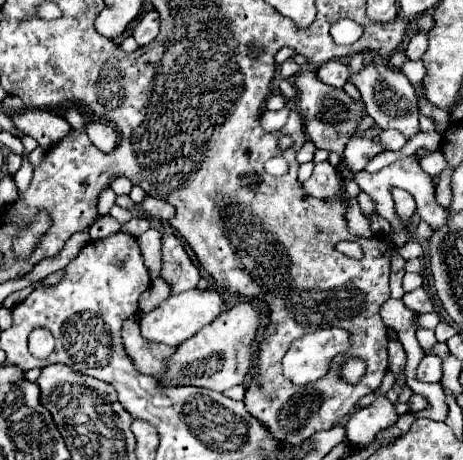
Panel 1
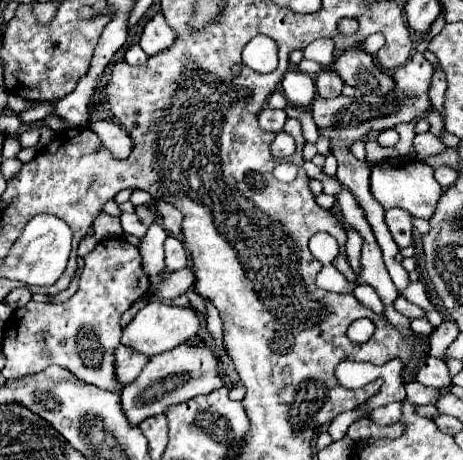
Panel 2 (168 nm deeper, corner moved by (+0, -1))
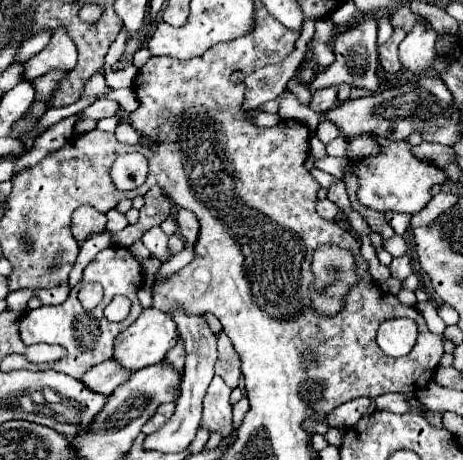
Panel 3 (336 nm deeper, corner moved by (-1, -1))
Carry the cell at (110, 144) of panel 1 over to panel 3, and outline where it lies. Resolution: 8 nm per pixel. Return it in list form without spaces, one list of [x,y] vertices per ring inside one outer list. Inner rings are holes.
[[[120,123],[114,135],[118,137],[120,143],[126,143],[126,145],[136,145],[140,141],[140,133],[130,123]]]

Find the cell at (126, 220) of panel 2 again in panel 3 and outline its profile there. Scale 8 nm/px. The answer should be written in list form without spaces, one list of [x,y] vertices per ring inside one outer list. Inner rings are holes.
[[[152,227],[150,231],[146,231],[144,237],[142,237],[142,243],[150,249],[150,253],[154,257],[160,259],[160,263],[170,261],[172,255],[168,251],[168,235],[160,227]]]

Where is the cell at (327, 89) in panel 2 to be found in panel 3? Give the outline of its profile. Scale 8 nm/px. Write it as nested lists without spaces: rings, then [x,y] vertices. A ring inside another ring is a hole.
[[[326,87],[326,89],[320,89],[320,91],[312,93],[312,101],[310,101],[308,107],[318,111],[318,113],[324,113],[324,111],[332,109],[334,103],[336,103],[336,89],[334,87]]]

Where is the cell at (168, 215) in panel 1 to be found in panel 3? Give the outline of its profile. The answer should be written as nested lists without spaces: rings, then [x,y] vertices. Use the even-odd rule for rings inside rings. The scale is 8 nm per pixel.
[[[180,209],[178,217],[176,217],[176,223],[178,223],[178,231],[184,237],[184,241],[188,245],[194,245],[198,241],[198,229],[200,229],[200,223],[198,223],[196,215],[192,211]]]

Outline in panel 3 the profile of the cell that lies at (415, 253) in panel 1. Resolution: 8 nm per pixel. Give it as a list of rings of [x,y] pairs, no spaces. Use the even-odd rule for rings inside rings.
[[[394,235],[394,237],[390,237],[388,241],[384,241],[384,247],[386,247],[394,257],[402,257],[402,255],[408,253],[406,241],[404,241],[400,235]]]

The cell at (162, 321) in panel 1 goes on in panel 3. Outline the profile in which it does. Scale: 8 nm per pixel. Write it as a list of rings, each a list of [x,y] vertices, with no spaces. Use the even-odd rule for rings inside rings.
[[[148,307],[140,313],[140,317],[128,329],[124,329],[114,339],[112,359],[128,371],[138,371],[138,369],[144,369],[144,367],[150,367],[150,365],[156,365],[158,361],[162,361],[162,357],[174,347],[176,339],[178,339],[178,333],[176,333],[174,321],[170,321],[170,315],[164,311],[158,311],[154,307]]]

